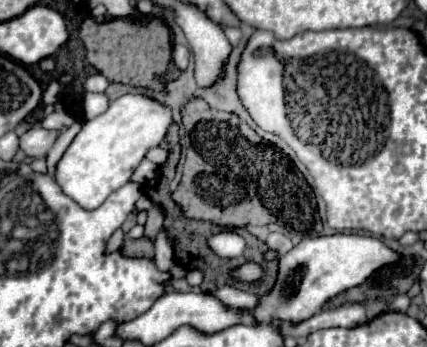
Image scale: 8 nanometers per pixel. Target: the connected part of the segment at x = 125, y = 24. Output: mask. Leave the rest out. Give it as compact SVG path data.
M120 17L106 23L96 23L94 19L84 19L80 25L80 39L86 45L88 61L112 83L126 83L132 87L144 87L150 91L164 91L160 81L162 69L166 69L166 59L170 61L172 37L170 27L160 17Z

